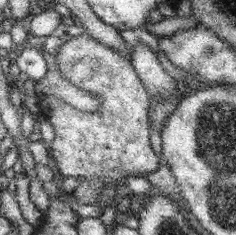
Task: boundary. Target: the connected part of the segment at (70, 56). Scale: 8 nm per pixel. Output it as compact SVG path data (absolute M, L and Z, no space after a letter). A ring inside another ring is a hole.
M80 32L77 36L69 39L58 49L57 61L60 69L60 75L68 79L72 85L78 89L84 89L92 93L98 101L100 108L96 112L81 112L74 106L64 105L62 100L56 97L39 97L40 103L37 107L42 115L48 117L55 131L54 140L47 143L49 155L56 161L56 167L62 174L62 177L82 177L85 185L80 185L73 192L68 193L82 205L98 205L98 201L113 200L113 197L121 189L120 184L126 177L132 175L145 177L159 168L160 162L158 156L152 151L150 145L150 97L146 95L144 83L140 83L139 75L134 73L130 61L120 52L114 51L108 44L102 44L88 33Z

